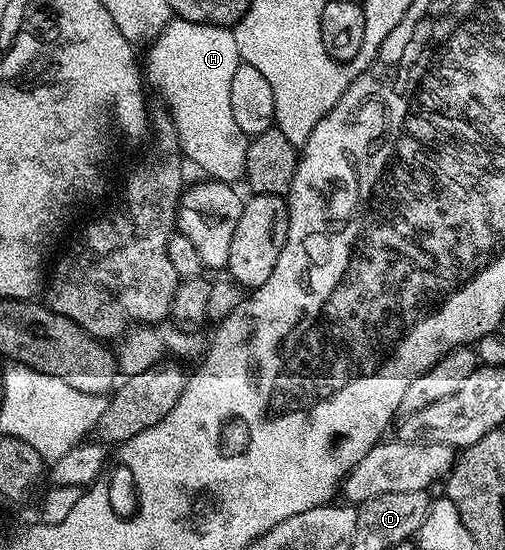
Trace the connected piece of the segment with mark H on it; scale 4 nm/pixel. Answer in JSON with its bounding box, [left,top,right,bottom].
[144,17,250,183]

